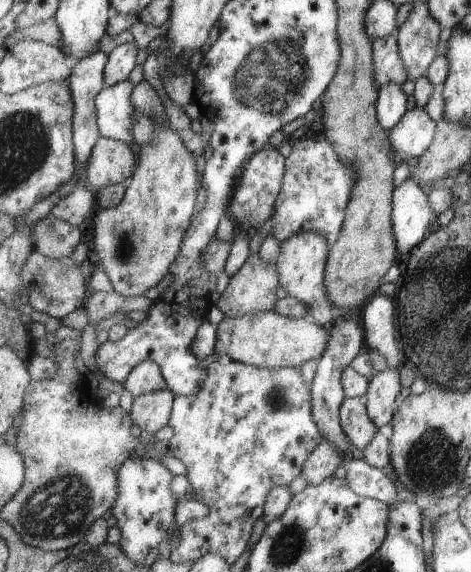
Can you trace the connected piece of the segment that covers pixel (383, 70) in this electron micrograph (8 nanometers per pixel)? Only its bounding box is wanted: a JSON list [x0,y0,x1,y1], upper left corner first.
[372,33,410,90]

